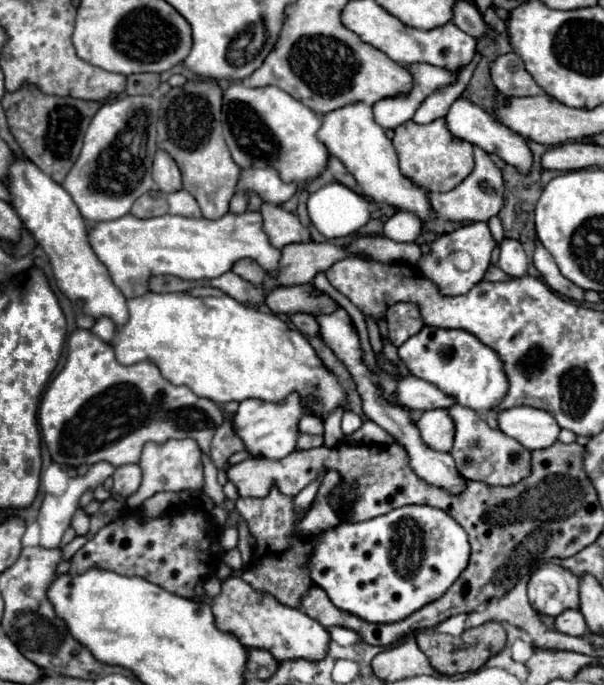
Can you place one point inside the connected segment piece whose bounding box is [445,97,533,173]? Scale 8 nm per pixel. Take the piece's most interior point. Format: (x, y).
(467, 121)

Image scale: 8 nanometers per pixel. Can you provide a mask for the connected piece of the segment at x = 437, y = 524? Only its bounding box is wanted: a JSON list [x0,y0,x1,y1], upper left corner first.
[309,505,469,623]

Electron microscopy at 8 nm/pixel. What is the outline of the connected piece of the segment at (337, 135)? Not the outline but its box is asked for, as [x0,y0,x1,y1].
[317,103,433,221]

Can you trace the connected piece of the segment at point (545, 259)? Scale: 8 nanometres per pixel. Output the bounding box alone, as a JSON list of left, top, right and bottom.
[533,239,585,301]

